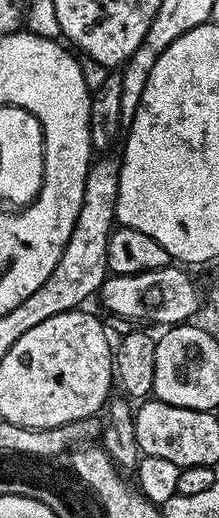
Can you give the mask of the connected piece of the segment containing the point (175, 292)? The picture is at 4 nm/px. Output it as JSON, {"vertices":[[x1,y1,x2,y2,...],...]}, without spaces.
{"vertices":[[168,265,151,272,139,272,135,275,112,274,108,276,97,297,112,316,123,317,128,321,151,321,160,327,172,327,188,322,199,309,201,299,194,281,180,266]]}

